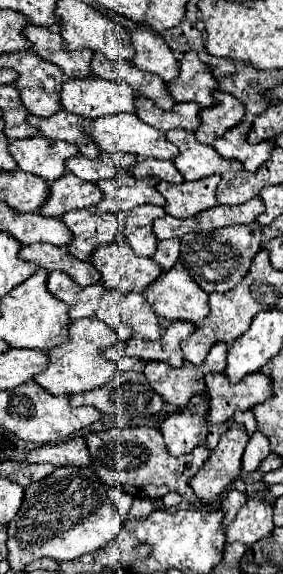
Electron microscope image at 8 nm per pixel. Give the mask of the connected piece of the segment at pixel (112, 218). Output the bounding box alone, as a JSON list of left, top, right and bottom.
[62,208,124,262]

